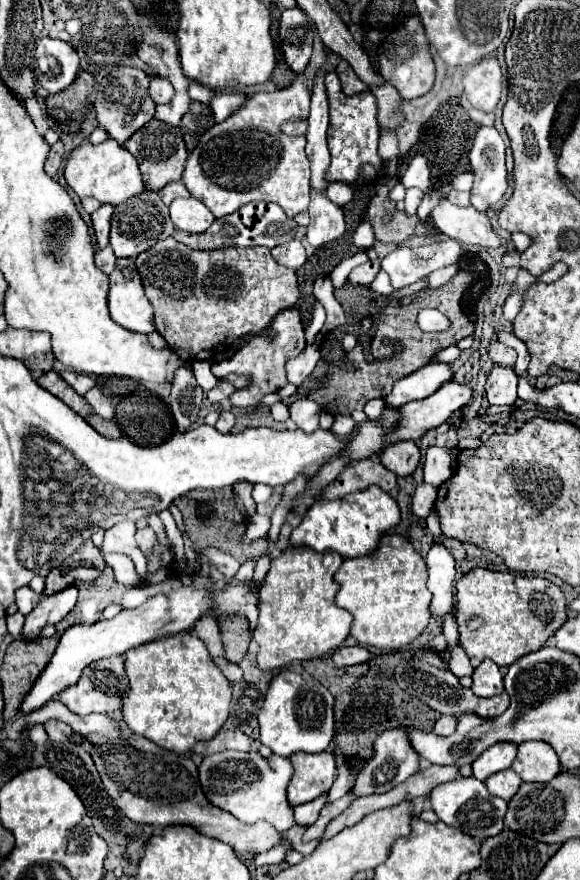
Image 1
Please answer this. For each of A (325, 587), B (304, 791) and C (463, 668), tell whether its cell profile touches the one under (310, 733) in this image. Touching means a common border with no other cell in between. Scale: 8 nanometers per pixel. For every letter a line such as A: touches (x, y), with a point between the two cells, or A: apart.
A: touches (283, 668)
B: touches (309, 752)
C: apart

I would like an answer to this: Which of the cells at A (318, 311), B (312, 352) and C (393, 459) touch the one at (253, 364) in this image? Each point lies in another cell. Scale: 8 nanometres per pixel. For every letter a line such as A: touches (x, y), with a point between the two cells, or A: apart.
A: touches (304, 336)
B: touches (290, 359)
C: apart

